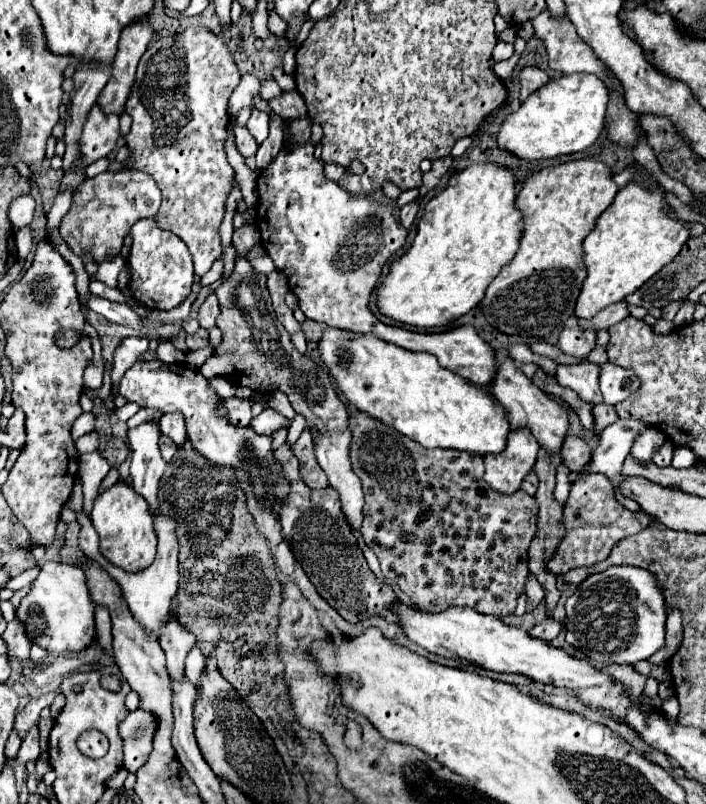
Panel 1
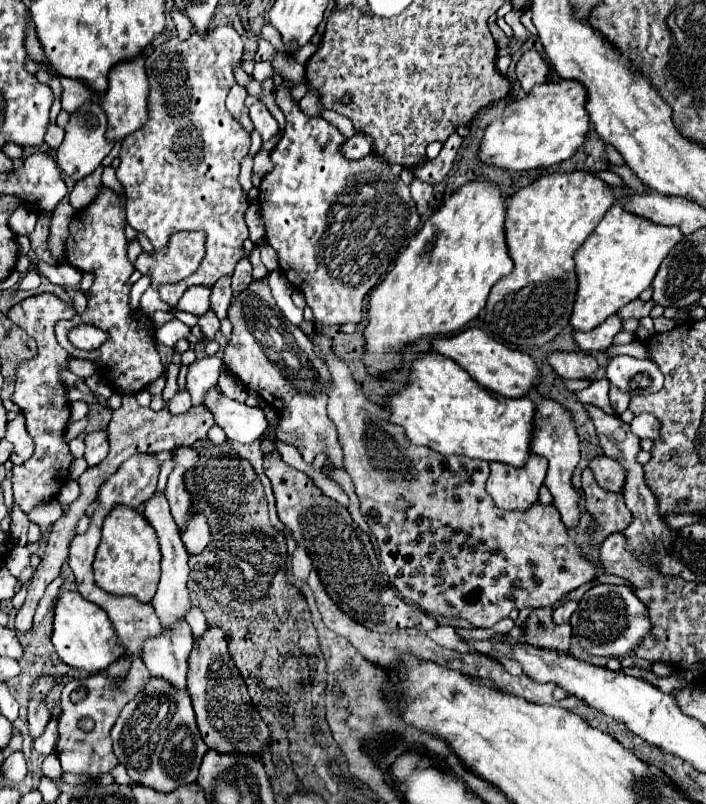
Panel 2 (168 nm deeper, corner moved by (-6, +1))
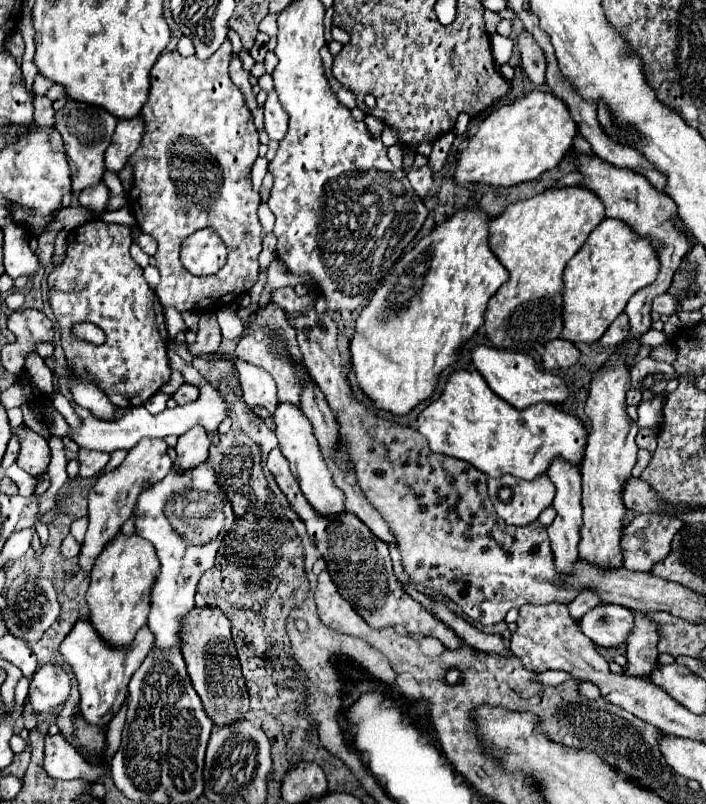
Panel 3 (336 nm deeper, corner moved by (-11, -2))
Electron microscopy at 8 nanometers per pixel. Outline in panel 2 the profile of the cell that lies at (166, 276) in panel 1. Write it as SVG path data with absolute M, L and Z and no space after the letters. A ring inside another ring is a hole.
M176 232L170 236L162 250L152 254L142 252L134 264L138 272L150 276L152 288L158 290L164 284L176 284L198 270L204 256L204 234L200 232Z

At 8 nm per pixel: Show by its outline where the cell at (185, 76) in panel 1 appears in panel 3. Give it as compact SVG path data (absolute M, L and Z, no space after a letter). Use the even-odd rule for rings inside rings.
M225 41L207 61L201 61L195 55L181 57L177 51L163 53L151 69L151 95L139 113L145 123L145 133L139 149L129 159L135 169L133 189L129 191L129 207L139 229L159 243L155 261L161 281L155 287L155 293L165 309L175 307L177 311L195 313L217 311L249 293L259 275L257 257L261 253L263 229L257 217L257 207L261 199L253 191L251 183L251 167L257 159L259 137L243 93L229 79L229 55L229 41ZM205 227L213 229L223 239L227 247L227 263L213 275L197 277L183 267L179 251L181 243L189 235Z

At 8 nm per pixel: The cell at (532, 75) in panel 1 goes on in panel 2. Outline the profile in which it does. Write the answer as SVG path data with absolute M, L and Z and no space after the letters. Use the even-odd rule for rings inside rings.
M534 50L524 52L518 66L516 66L516 76L518 76L524 92L530 92L532 86L546 82L548 72L550 72L550 64Z

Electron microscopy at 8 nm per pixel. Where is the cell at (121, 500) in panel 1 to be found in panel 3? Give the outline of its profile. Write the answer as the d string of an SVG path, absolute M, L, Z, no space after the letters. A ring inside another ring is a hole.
M117 535L97 557L91 569L91 585L85 595L89 605L89 621L99 637L113 647L127 647L135 639L135 633L147 623L149 593L159 571L159 559L153 545L139 535Z

